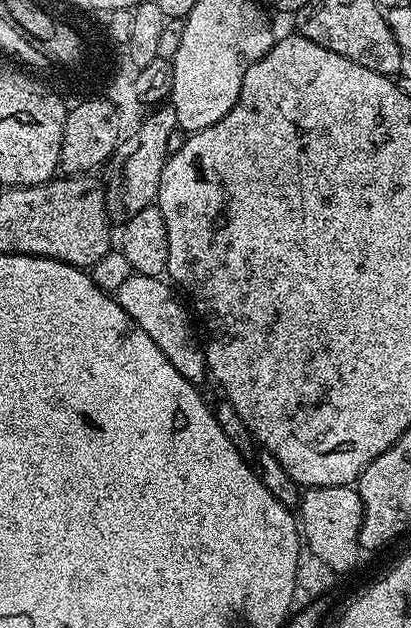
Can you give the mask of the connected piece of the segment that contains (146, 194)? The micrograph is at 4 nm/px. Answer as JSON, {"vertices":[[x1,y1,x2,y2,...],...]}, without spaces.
{"vertices":[[162,105,151,111,154,112,152,112,151,115,149,112,149,114,130,131,131,135,128,136,127,139,125,136,125,138,119,142,118,148,116,148,113,155,110,156,108,166,105,168,105,171,107,170,106,183,104,179,106,198,113,206,115,203,120,210,126,211,125,214,127,216,140,213,142,209,151,206,151,204,157,200,160,173,164,173,164,165,168,158,168,152,171,150,170,138,173,137,174,131,177,132,179,130,176,113,173,112,170,105]]}

